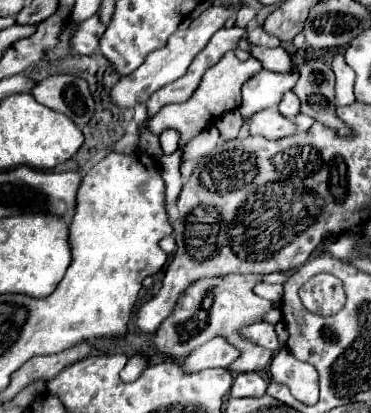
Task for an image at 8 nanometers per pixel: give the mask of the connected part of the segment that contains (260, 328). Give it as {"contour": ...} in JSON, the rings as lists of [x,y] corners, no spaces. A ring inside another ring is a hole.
{"contour":[[[256,322],[256,324],[244,326],[244,328],[240,328],[240,334],[246,340],[250,340],[254,344],[260,344],[262,348],[268,348],[272,352],[278,352],[284,346],[284,344],[280,344],[274,326],[272,324],[266,324],[266,322]]]}

